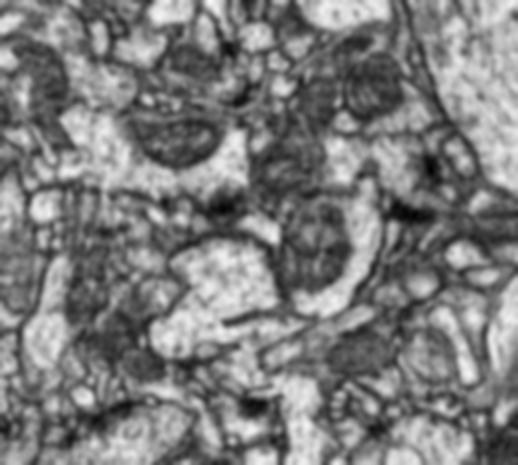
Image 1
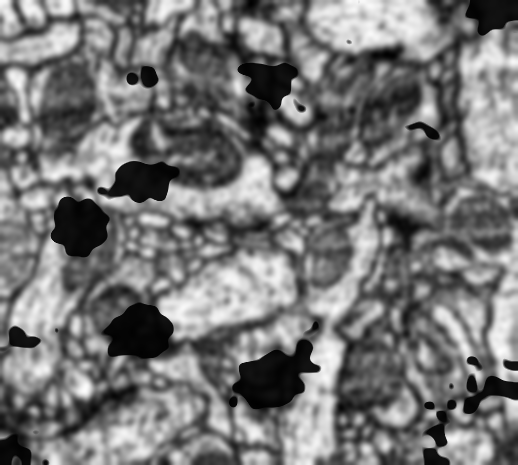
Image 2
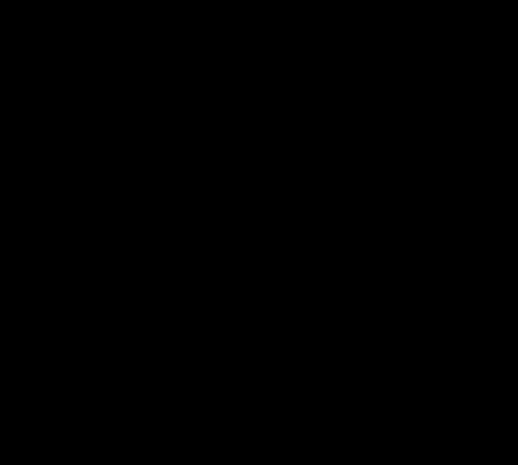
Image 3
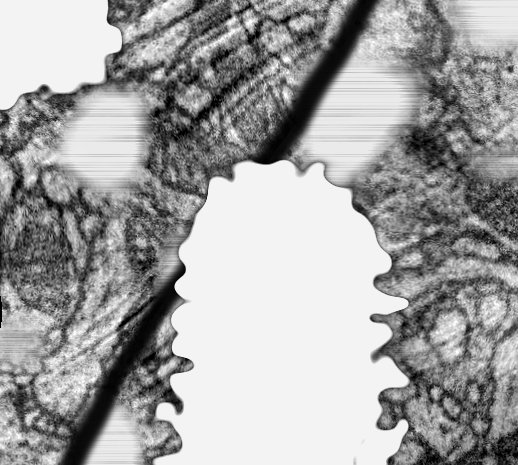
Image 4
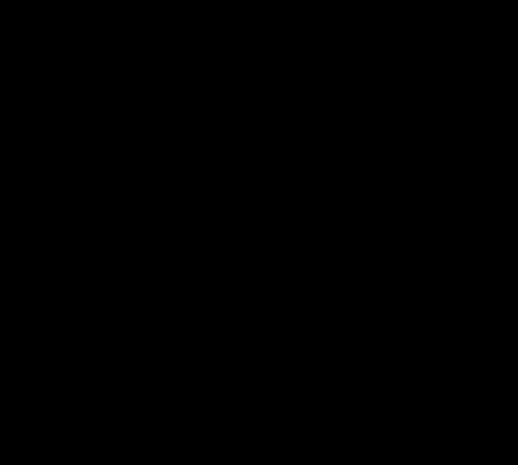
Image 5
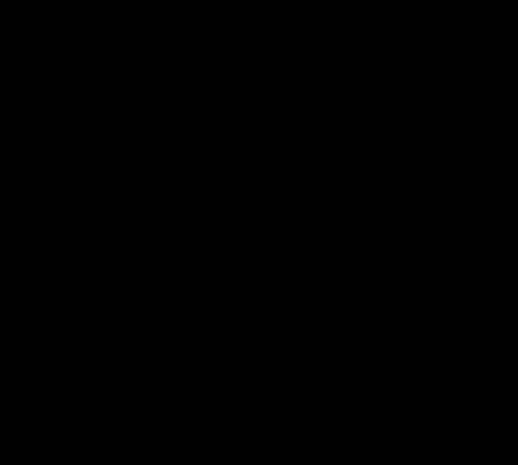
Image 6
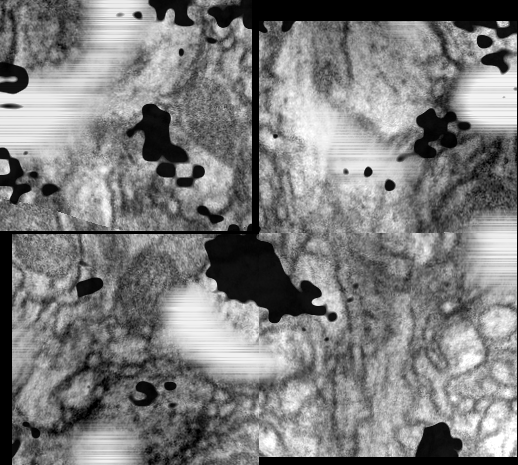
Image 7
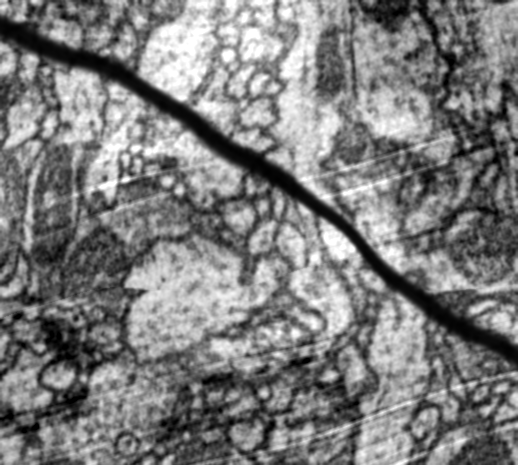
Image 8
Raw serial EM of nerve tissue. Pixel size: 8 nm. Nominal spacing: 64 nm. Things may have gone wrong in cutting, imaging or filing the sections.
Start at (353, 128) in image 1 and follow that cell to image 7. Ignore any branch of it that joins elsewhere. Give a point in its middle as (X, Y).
(275, 144)

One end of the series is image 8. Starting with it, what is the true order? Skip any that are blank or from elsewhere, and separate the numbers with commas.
8, 7, 4, 2, 1

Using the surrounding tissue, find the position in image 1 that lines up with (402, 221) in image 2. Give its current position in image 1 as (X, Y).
(411, 215)

